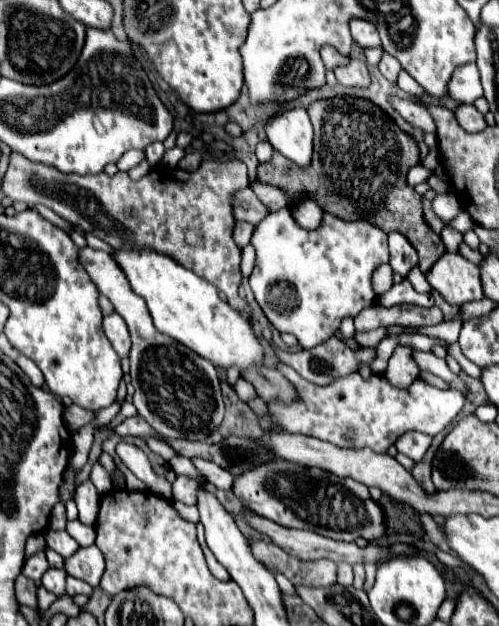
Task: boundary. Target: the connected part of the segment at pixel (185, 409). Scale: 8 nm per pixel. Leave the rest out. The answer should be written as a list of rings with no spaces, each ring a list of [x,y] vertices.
[[[87,246],[81,250],[81,264],[87,268],[99,292],[111,300],[115,312],[127,322],[131,334],[131,384],[135,388],[133,404],[137,414],[167,438],[205,442],[207,436],[219,428],[225,412],[217,368],[201,356],[195,356],[189,348],[183,348],[177,340],[163,336],[151,324],[143,298],[131,292],[127,276],[119,272],[119,266],[109,254]]]

